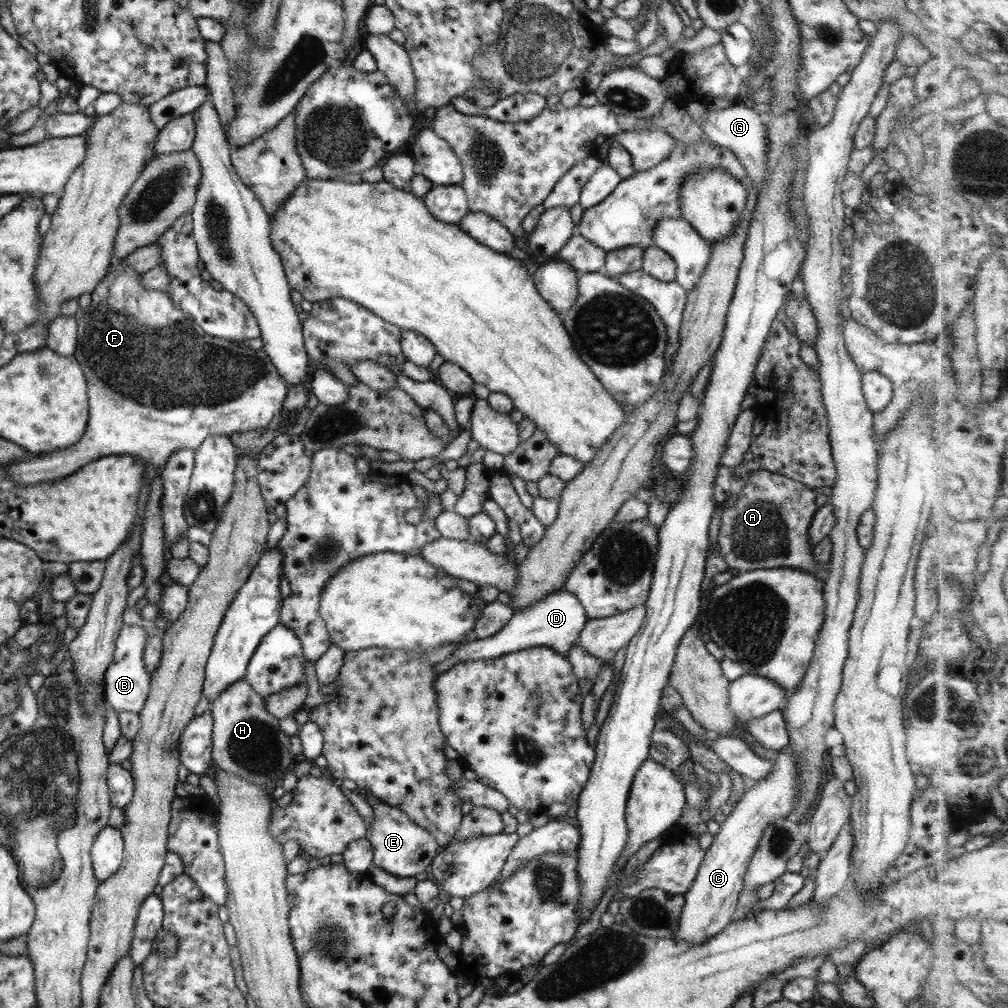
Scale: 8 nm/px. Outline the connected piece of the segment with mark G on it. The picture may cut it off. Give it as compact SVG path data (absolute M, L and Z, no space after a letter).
M739 101L721 110L711 111L705 107L704 119L697 125L704 132L706 140L729 149L739 159L746 172L745 180L751 180L757 192L764 185L764 152L768 143L763 117L754 112L749 103Z

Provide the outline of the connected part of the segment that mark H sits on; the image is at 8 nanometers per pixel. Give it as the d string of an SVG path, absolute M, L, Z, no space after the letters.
M242 678L233 682L209 704L212 714L212 764L251 784L280 782L295 765L289 737L279 728L278 720L267 712L264 699Z

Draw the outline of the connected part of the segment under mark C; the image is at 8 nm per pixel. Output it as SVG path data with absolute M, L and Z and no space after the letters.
M787 746L780 750L767 778L749 783L741 798L733 804L734 809L718 824L717 833L712 835L711 844L699 863L695 880L691 882L689 890L682 895L684 904L677 932L671 940L699 945L715 937L736 919L737 899L743 888L747 860L753 854L763 827L775 817L787 816L792 809L792 802L798 791L797 777L796 760L792 758L792 752Z

